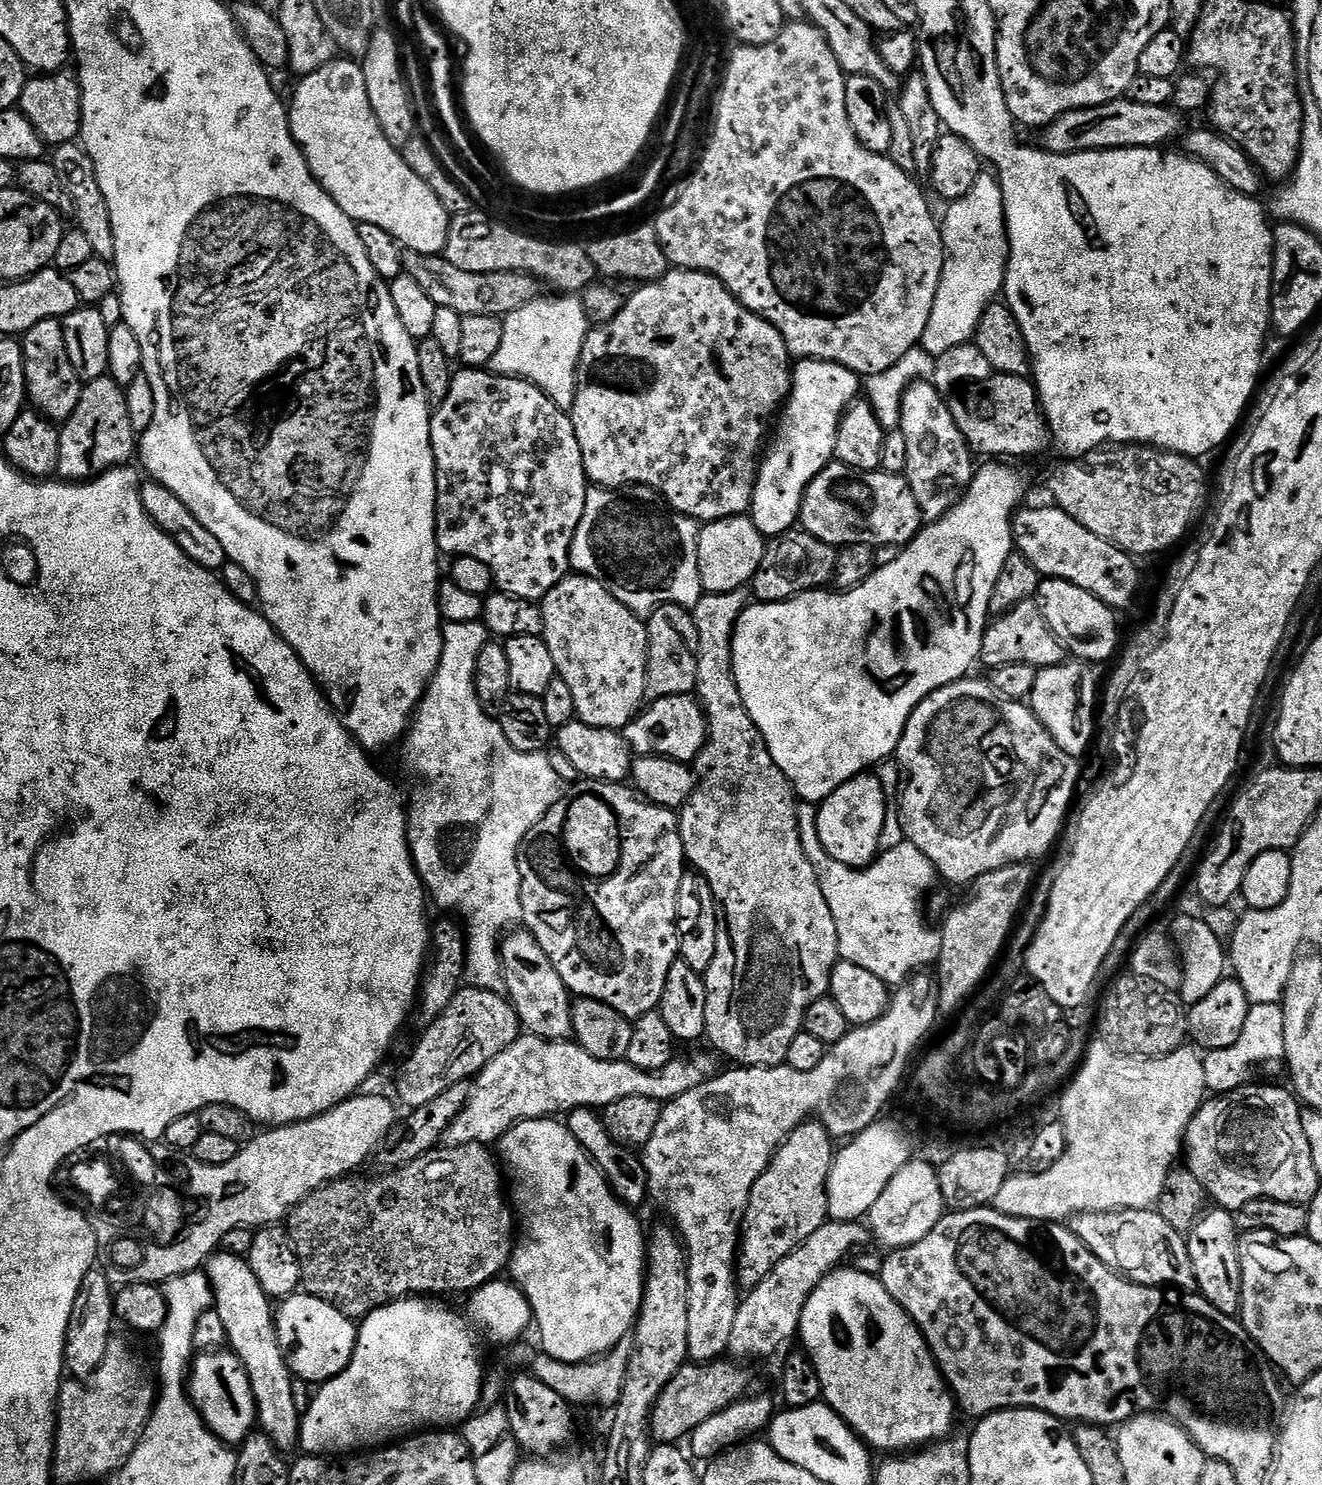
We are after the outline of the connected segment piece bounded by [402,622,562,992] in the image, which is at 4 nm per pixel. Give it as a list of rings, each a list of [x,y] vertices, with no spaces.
[[[483,622],[475,624],[444,624],[444,645],[442,646],[442,658],[438,662],[438,670],[434,678],[428,683],[420,705],[416,707],[414,719],[409,723],[407,733],[402,741],[404,748],[404,768],[416,779],[416,785],[412,788],[412,804],[407,809],[408,817],[408,849],[412,852],[412,863],[416,865],[416,872],[424,883],[427,895],[441,908],[441,913],[455,914],[462,921],[462,927],[466,937],[464,946],[464,980],[473,988],[500,992],[504,988],[504,971],[500,965],[500,941],[502,937],[513,927],[512,924],[521,919],[520,895],[522,894],[522,874],[518,874],[518,849],[520,843],[526,838],[530,829],[539,822],[543,816],[549,815],[562,795],[560,788],[560,776],[556,768],[547,760],[544,752],[519,752],[506,742],[506,734],[502,734],[502,726],[499,719],[493,718],[482,710],[482,706],[476,697],[474,690],[474,666],[478,662],[478,654],[482,654],[482,646],[490,643],[490,633]]]

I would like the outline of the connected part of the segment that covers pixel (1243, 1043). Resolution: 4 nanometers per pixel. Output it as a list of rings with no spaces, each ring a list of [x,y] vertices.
[[[1258,1004],[1252,1006],[1242,1026],[1238,1040],[1232,1046],[1225,1049],[1214,1049],[1203,1057],[1204,1073],[1206,1074],[1206,1089],[1212,1094],[1223,1094],[1232,1092],[1235,1088],[1245,1087],[1253,1079],[1252,1071],[1260,1068],[1263,1064],[1272,1064],[1283,1061],[1284,1047],[1286,1046],[1286,1034],[1284,1033],[1284,1009],[1280,1004]]]

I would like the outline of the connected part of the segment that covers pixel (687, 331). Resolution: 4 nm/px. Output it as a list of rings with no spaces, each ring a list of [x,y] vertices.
[[[673,267],[662,278],[651,280],[649,284],[639,285],[635,291],[636,293],[633,291],[629,295],[626,306],[622,306],[618,318],[593,327],[589,331],[588,337],[584,339],[582,354],[578,358],[576,393],[570,415],[574,434],[578,438],[578,446],[582,450],[584,472],[597,488],[627,488],[634,484],[653,488],[663,496],[664,503],[668,507],[697,522],[743,516],[752,506],[762,445],[769,435],[774,417],[781,411],[782,405],[787,401],[788,393],[792,391],[794,364],[790,359],[788,344],[769,320],[763,320],[758,314],[742,306],[734,298],[734,294],[730,294],[728,287],[718,277],[711,276],[708,272]]]

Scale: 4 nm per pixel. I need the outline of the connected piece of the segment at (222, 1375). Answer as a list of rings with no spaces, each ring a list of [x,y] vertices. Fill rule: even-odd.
[[[231,1350],[205,1352],[195,1357],[190,1368],[190,1396],[200,1409],[205,1424],[229,1446],[243,1445],[257,1427],[256,1403],[250,1378]]]

